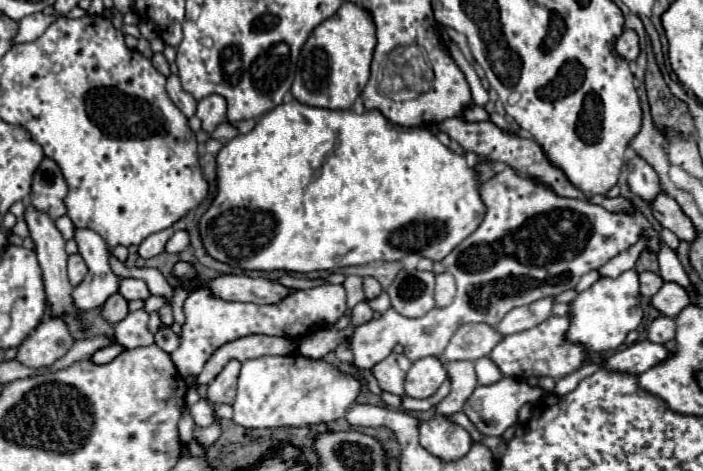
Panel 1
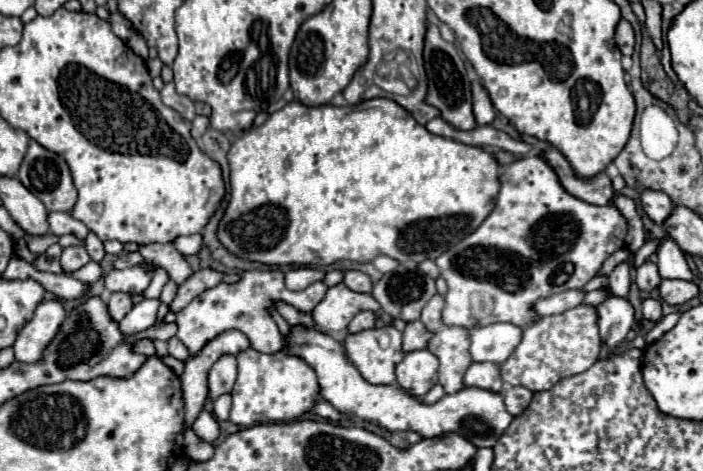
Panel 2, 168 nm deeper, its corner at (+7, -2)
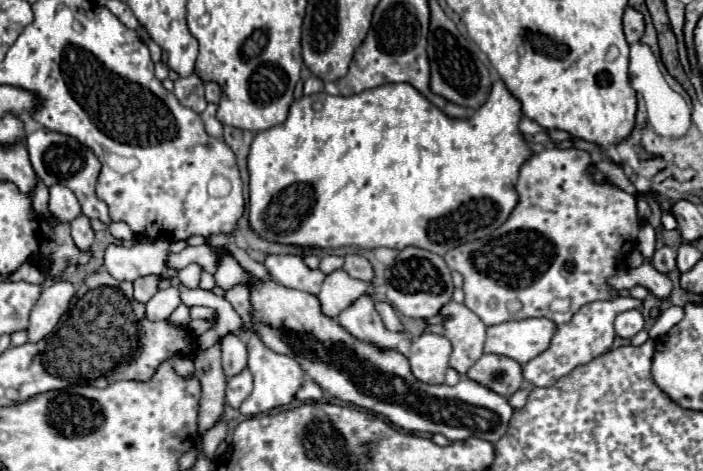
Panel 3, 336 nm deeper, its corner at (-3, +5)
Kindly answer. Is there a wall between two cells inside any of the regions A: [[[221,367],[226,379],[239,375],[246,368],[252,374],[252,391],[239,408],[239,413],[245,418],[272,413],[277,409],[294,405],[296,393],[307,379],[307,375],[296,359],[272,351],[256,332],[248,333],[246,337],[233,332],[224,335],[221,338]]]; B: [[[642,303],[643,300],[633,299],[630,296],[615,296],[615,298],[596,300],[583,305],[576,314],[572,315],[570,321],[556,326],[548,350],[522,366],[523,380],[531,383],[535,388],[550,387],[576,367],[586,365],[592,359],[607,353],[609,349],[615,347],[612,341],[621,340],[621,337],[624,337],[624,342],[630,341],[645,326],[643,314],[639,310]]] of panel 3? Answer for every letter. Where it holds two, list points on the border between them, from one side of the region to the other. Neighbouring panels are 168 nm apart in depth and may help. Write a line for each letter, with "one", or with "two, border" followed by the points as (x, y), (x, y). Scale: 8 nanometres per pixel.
A: two, border (246, 337), (247, 352), (247, 367)
B: two, border (638, 308), (632, 307), (623, 310), (614, 319), (613, 328), (618, 338)

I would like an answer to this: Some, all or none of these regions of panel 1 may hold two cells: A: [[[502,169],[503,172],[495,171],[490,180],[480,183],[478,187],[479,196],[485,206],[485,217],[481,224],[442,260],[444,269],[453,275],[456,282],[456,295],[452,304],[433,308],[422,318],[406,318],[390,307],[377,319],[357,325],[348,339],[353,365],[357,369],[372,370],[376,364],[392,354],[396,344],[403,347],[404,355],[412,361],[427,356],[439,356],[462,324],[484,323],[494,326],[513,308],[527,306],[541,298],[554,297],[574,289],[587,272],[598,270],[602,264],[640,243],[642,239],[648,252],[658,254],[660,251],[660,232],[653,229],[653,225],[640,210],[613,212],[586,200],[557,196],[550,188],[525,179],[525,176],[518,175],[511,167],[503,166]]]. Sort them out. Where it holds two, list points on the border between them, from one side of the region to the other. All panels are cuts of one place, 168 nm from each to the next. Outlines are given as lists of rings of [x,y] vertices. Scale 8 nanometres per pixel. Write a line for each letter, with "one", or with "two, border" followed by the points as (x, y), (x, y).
A: one

